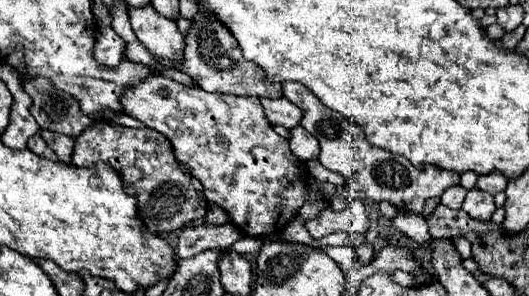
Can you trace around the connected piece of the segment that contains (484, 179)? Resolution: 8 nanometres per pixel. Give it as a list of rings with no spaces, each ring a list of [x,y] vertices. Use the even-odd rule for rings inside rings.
[[[486,174],[486,176],[478,176],[478,182],[474,188],[478,190],[484,190],[484,192],[490,192],[492,196],[498,194],[498,192],[504,192],[506,190],[506,178],[504,174]]]

